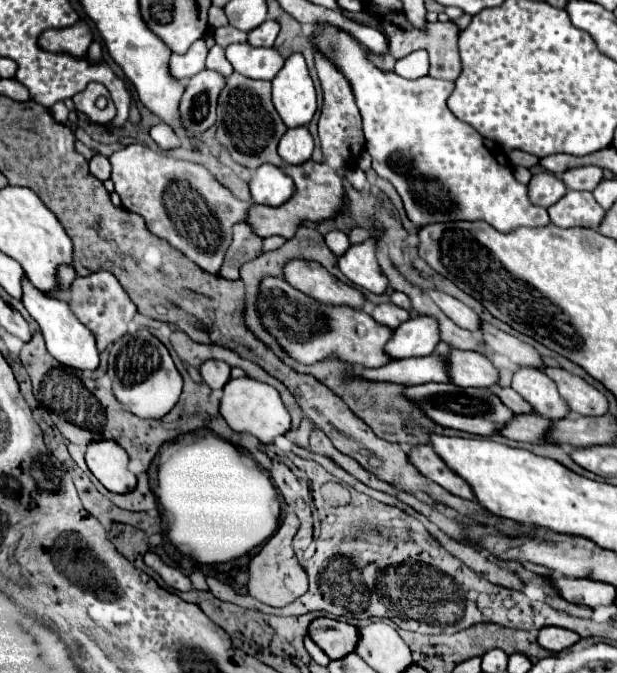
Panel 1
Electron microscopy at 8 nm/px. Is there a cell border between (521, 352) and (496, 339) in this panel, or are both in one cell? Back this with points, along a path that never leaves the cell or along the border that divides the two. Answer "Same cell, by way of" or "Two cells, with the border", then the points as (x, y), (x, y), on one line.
Same cell, by way of (507, 346)

